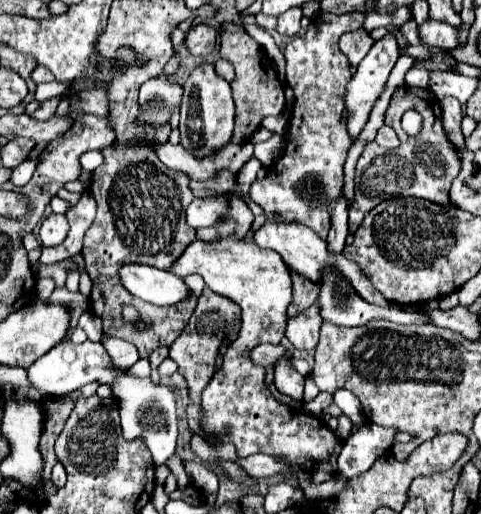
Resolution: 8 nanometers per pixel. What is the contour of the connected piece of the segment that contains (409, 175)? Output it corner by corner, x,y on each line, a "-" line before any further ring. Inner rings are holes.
400,85
390,101
390,107
386,111
386,125
394,127
394,131
400,137
400,147
396,151
388,151
378,147
376,143
366,145
364,153
358,159
356,165
356,199
350,207
350,223
348,227
352,231
358,229
364,215
374,207
374,203
382,201
388,195
394,197
422,197
428,201
436,201
440,205
448,205
448,189
452,179
460,171
460,159
456,157
456,147
446,139
442,121
440,121
442,109
438,97
430,89
412,89
408,85
-
416,109
420,115
424,115
426,129
418,137
408,137
400,127
400,117
408,111

